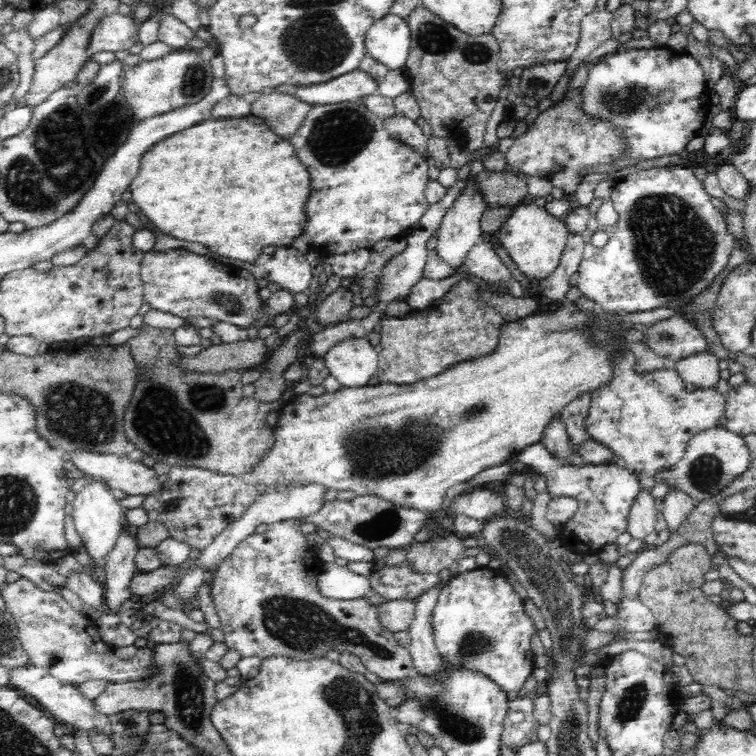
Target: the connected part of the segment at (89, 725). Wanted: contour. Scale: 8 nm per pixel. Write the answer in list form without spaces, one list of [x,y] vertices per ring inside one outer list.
[[[28,664],[23,667],[18,667],[10,670],[9,685],[16,690],[22,690],[29,694],[32,698],[38,701],[38,705],[42,705],[52,716],[55,716],[59,721],[81,729],[84,731],[92,731],[104,733],[106,736],[114,739],[115,732],[109,722],[109,716],[104,715],[101,711],[96,711],[93,700],[85,698],[79,688],[74,685],[68,685],[56,680],[44,667]]]

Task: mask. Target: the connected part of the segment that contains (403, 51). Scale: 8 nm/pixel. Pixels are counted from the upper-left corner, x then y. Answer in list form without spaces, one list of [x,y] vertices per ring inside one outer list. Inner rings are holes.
[[[388,14],[376,20],[365,34],[366,52],[389,69],[402,69],[410,52],[407,18]]]

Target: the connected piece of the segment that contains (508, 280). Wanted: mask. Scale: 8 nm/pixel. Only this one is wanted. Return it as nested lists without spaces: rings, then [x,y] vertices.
[[[481,242],[468,252],[464,265],[468,272],[486,283],[506,283],[508,293],[514,297],[524,297],[525,291],[498,257],[493,242]]]

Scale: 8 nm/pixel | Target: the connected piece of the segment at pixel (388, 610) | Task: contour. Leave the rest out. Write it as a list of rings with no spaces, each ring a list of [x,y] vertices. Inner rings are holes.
[[[389,600],[377,606],[381,625],[394,632],[411,628],[415,618],[416,603],[411,600]]]

